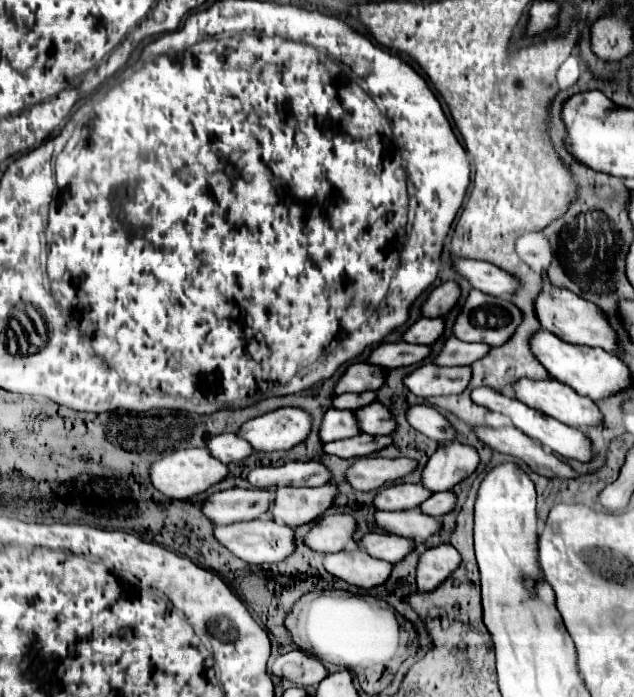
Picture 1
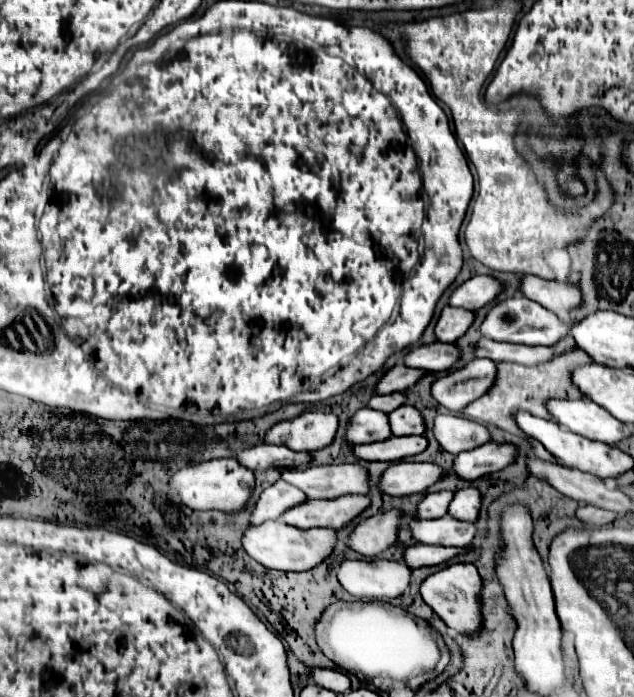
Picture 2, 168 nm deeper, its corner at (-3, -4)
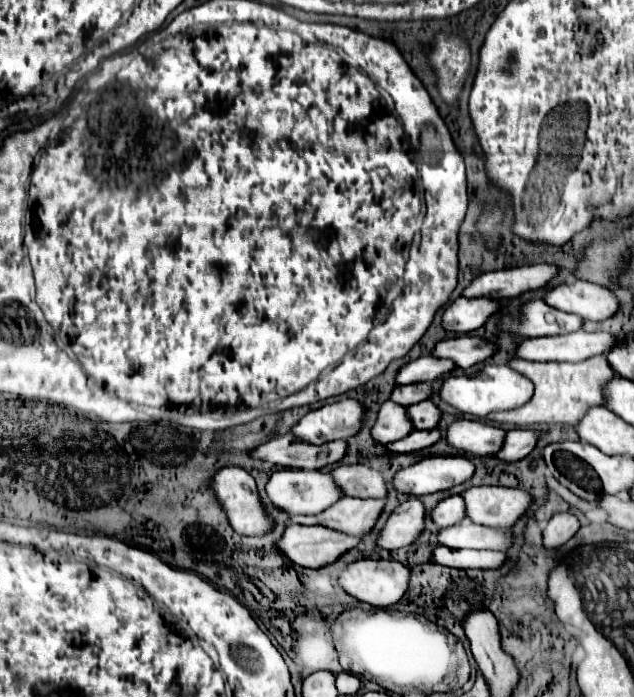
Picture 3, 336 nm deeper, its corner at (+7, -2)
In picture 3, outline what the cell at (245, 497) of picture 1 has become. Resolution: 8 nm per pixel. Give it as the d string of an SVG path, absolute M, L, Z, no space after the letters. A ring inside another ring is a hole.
M283 469L273 473L273 477L267 483L267 495L275 503L275 507L291 515L317 515L343 497L341 489L333 485L333 477L329 477L329 473L299 471L299 469Z

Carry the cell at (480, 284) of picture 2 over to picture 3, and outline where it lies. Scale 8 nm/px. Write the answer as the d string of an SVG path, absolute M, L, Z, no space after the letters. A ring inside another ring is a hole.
M541 263L541 265L523 265L515 269L491 271L473 279L469 287L465 287L465 297L495 297L509 299L519 297L525 291L543 289L553 277L557 277L557 265Z

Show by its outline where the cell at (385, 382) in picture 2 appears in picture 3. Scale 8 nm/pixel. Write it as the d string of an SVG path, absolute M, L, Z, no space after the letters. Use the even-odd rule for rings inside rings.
M433 355L427 357L419 357L411 363L407 363L405 367L401 367L401 371L397 373L397 383L399 385L407 385L407 383L421 383L421 381L435 381L445 373L455 371L457 365L453 365L449 359L439 359Z

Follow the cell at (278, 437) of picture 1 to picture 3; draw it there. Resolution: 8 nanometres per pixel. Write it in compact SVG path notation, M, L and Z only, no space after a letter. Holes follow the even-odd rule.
M343 399L339 403L323 405L321 409L307 413L293 427L293 435L313 445L323 445L335 439L349 439L359 433L365 415L365 405L355 399Z

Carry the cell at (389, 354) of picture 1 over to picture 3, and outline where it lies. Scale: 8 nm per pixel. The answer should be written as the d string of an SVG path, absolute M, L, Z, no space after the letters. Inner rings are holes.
M461 335L453 339L439 341L433 349L433 355L439 359L451 359L461 369L469 369L497 353L497 347L477 335Z

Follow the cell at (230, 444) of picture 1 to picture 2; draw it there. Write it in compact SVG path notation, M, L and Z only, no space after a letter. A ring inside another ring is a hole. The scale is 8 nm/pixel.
M255 445L249 449L241 449L235 457L243 467L267 469L267 467L281 467L281 469L301 469L309 463L309 453L295 453L285 445Z

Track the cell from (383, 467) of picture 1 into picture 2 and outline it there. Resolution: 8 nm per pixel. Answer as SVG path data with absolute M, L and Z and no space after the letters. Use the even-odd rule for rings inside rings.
M399 461L391 463L379 477L379 489L387 495L409 495L427 491L439 477L441 469L433 463Z

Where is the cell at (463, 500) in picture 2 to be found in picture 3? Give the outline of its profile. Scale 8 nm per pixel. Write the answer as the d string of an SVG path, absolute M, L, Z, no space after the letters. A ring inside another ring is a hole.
M473 487L463 493L467 517L487 527L513 527L531 507L533 497L521 489Z

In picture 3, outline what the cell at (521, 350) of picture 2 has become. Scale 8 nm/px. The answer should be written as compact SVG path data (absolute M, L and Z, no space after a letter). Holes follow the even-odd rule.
M585 331L523 339L517 343L517 357L529 361L583 361L593 355L609 353L609 349L613 349L613 341L617 341L617 335Z

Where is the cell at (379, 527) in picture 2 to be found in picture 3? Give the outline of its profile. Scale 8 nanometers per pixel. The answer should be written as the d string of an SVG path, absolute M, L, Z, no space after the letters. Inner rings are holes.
M409 499L407 503L399 505L397 511L391 513L387 525L383 527L377 545L389 551L407 547L419 539L425 531L425 517L427 509L419 499Z

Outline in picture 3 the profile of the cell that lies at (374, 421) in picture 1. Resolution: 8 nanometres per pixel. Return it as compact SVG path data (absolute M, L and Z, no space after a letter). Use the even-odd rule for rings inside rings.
M421 401L417 405L407 407L407 411L415 429L435 429L441 421L441 409L435 407L433 401Z

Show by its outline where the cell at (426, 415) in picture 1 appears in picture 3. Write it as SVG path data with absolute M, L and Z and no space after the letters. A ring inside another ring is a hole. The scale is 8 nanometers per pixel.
M469 419L455 421L453 425L447 427L445 433L447 433L447 441L453 447L467 451L475 457L497 455L505 441L503 429L481 423L481 421L469 421Z

